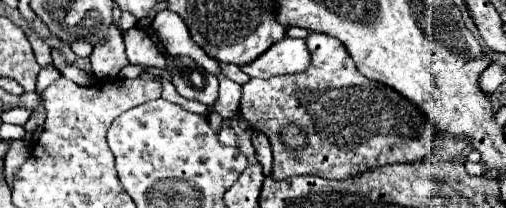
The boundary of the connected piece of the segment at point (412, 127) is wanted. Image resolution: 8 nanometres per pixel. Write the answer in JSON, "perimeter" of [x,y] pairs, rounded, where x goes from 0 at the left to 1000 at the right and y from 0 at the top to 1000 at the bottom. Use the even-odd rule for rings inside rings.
{"perimeter":[[[611,154],[603,183],[607,231],[615,250],[615,317],[595,356],[559,356],[528,385],[492,385],[476,423],[476,500],[472,548],[492,606],[508,635],[520,635],[540,721],[540,865],[567,865],[575,846],[634,846],[646,865],[690,865],[733,808],[789,788],[789,779],[828,779],[852,740],[852,683],[864,663],[860,615],[852,615],[852,577],[820,519],[800,462],[765,423],[761,404],[725,385],[706,327],[678,212],[654,173]],[[567,596],[591,596],[599,635],[607,635],[603,712],[567,712],[555,683],[555,635]]]}

